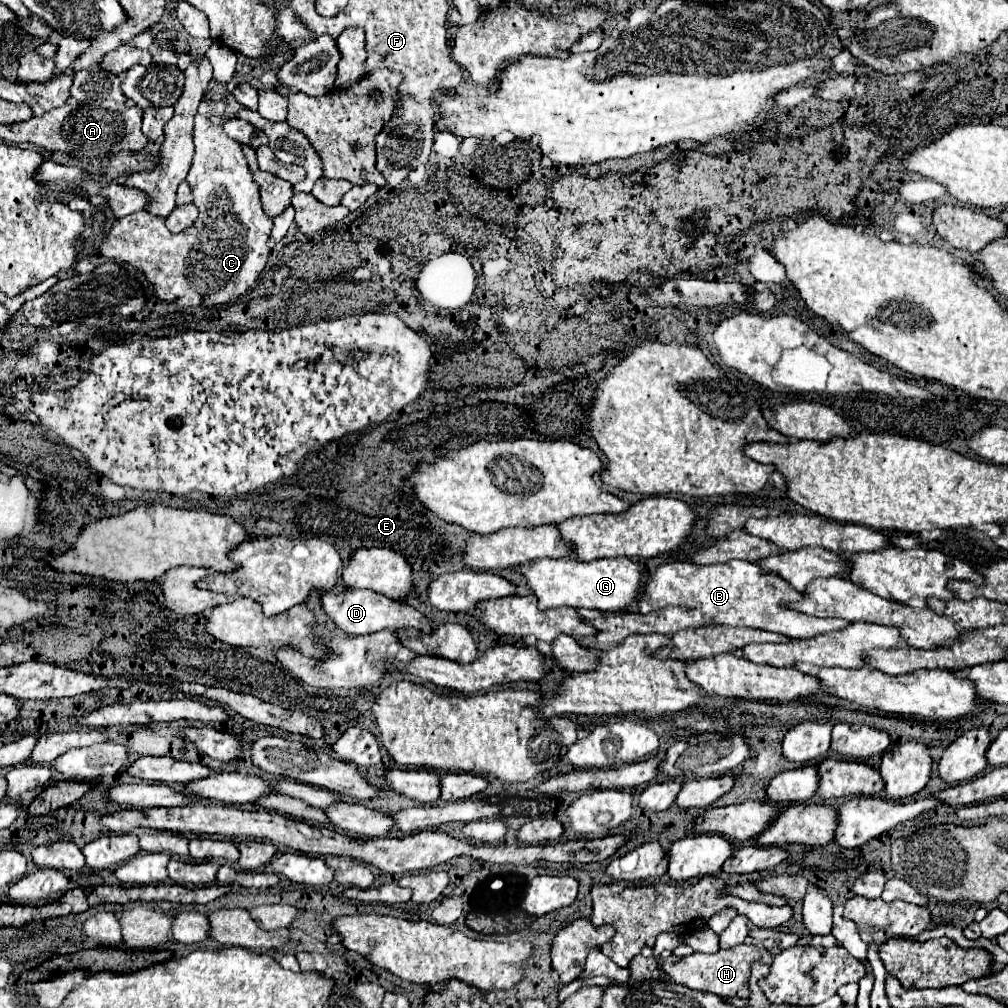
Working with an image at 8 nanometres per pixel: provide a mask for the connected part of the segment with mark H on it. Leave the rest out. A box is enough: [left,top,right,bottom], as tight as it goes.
[662,945,760,997]

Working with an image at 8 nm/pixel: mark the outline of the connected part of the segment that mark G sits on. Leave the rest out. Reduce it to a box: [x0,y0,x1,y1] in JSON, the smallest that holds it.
[516,557,640,611]

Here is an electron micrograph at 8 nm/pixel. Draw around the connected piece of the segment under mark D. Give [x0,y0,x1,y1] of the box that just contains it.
[320,589,432,635]

